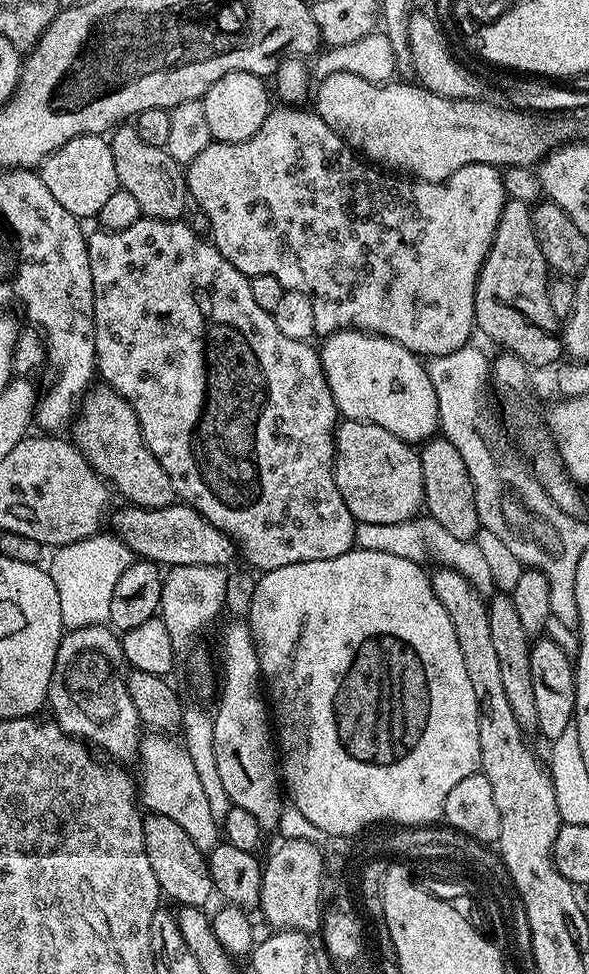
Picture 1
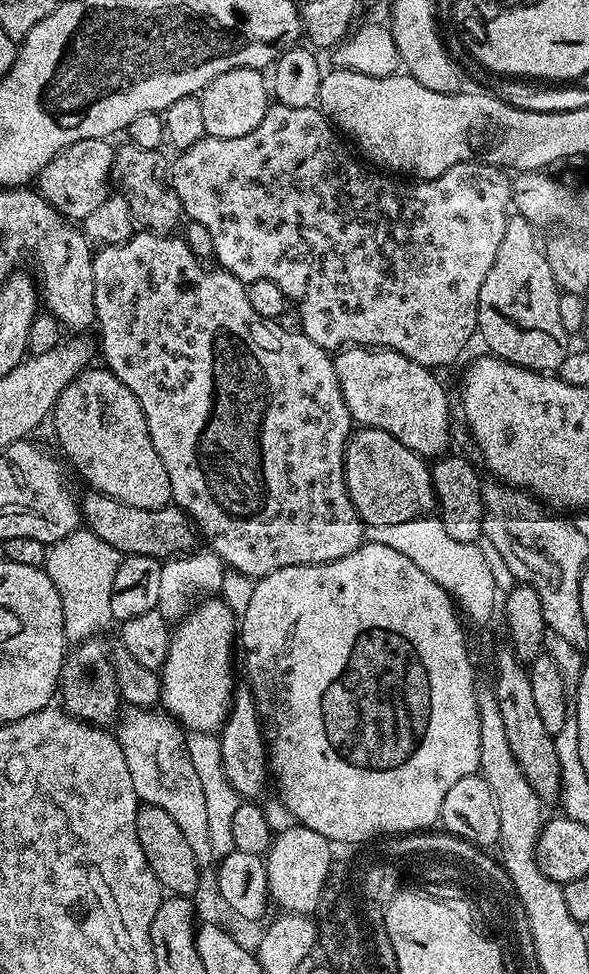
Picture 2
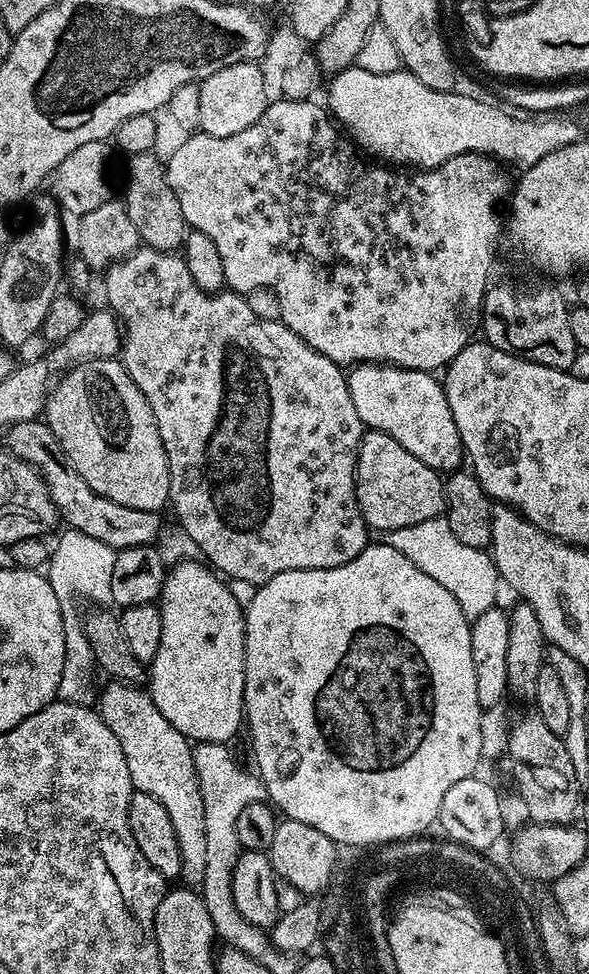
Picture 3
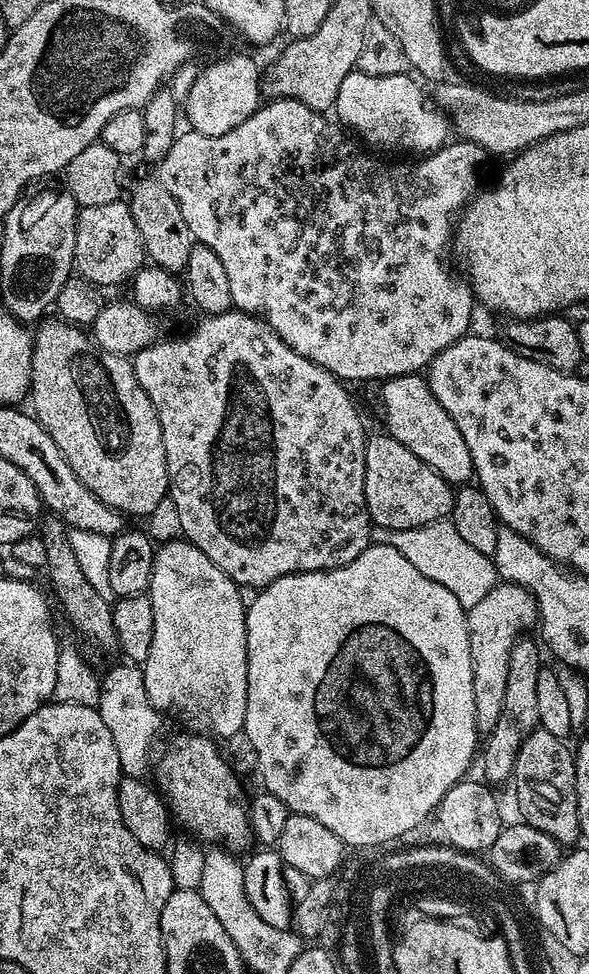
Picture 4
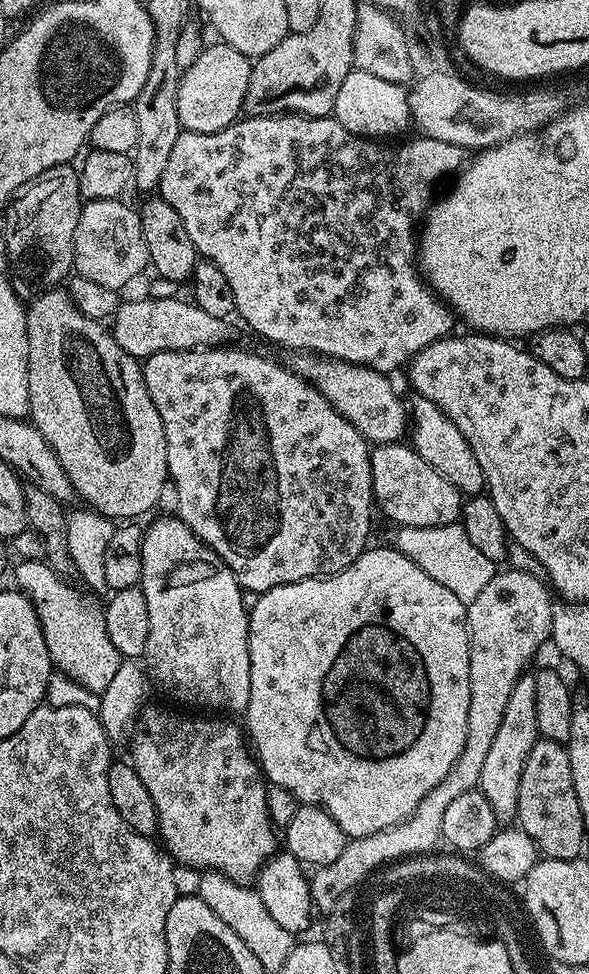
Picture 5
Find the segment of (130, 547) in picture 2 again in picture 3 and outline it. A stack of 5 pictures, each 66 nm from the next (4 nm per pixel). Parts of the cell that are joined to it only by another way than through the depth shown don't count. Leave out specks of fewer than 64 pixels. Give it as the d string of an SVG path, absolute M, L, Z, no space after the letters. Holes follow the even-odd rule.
M43 419L18 422L7 429L7 447L20 460L34 465L40 477L50 490L50 498L54 502L61 521L65 520L68 528L87 534L90 538L98 538L98 542L106 542L106 546L114 549L130 546L155 545L162 533L160 512L150 510L130 510L130 506L118 506L118 502L110 502L110 498L102 498L102 494L94 494L90 486L86 486L86 478L74 470L66 450L54 438L54 430Z

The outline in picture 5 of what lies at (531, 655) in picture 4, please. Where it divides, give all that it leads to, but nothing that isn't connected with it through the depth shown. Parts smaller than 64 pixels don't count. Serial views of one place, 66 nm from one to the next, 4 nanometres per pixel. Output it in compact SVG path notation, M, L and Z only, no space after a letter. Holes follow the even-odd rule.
M525 670L518 682L514 682L514 690L510 690L506 711L502 713L502 722L498 725L494 742L490 745L490 751L486 753L486 763L482 765L482 778L478 785L478 791L490 804L490 810L494 810L497 821L508 822L515 817L518 806L518 782L522 782L522 766L526 766L530 750L536 745L537 740L541 739L537 706L536 678L531 671Z

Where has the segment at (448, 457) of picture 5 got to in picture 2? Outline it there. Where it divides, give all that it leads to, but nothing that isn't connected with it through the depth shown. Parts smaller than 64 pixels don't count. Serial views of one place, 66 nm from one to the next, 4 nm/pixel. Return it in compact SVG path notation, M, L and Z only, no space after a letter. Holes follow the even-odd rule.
M349 346L339 349L339 351L335 353L334 363L336 365L336 373L338 374L338 382L342 386L342 398L346 398L346 406L350 410L352 419L357 425L365 428L386 430L394 438L398 438L398 442L402 442L402 446L414 450L425 458L439 458L449 451L448 443L452 440L452 420L448 417L448 392L440 385L440 380L436 377L439 375L437 375L433 369L422 366L402 354L391 352L388 348L361 348L359 346Z

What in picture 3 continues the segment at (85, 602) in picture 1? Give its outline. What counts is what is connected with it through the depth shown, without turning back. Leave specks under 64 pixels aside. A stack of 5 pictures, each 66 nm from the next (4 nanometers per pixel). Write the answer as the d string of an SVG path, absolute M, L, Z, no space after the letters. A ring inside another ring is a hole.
M68 528L57 538L51 549L46 575L54 594L58 594L60 609L64 615L64 633L66 634L66 658L62 670L59 699L68 704L91 705L97 699L98 688L92 683L98 677L96 659L86 642L80 599L89 600L92 606L108 606L112 604L110 594L110 574L114 574L114 558L117 549L106 546L106 542L98 542L98 538L90 538L78 530Z

